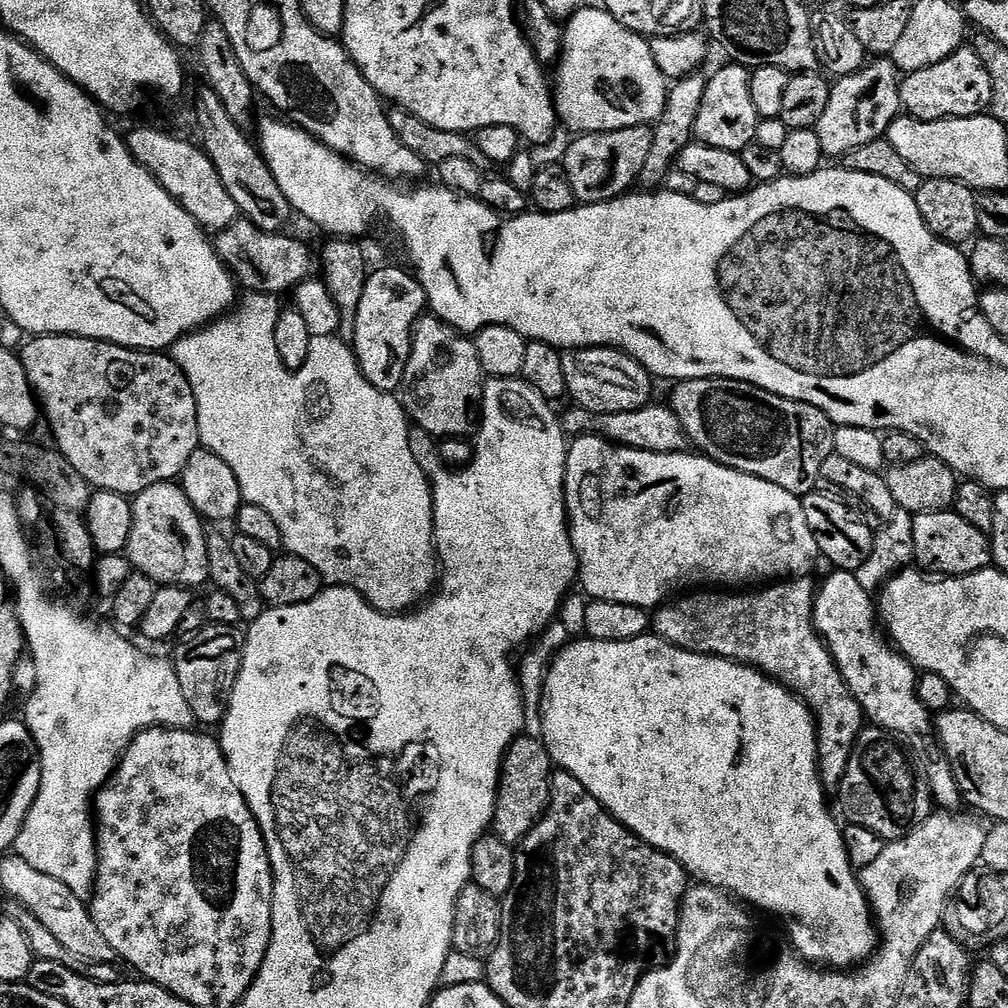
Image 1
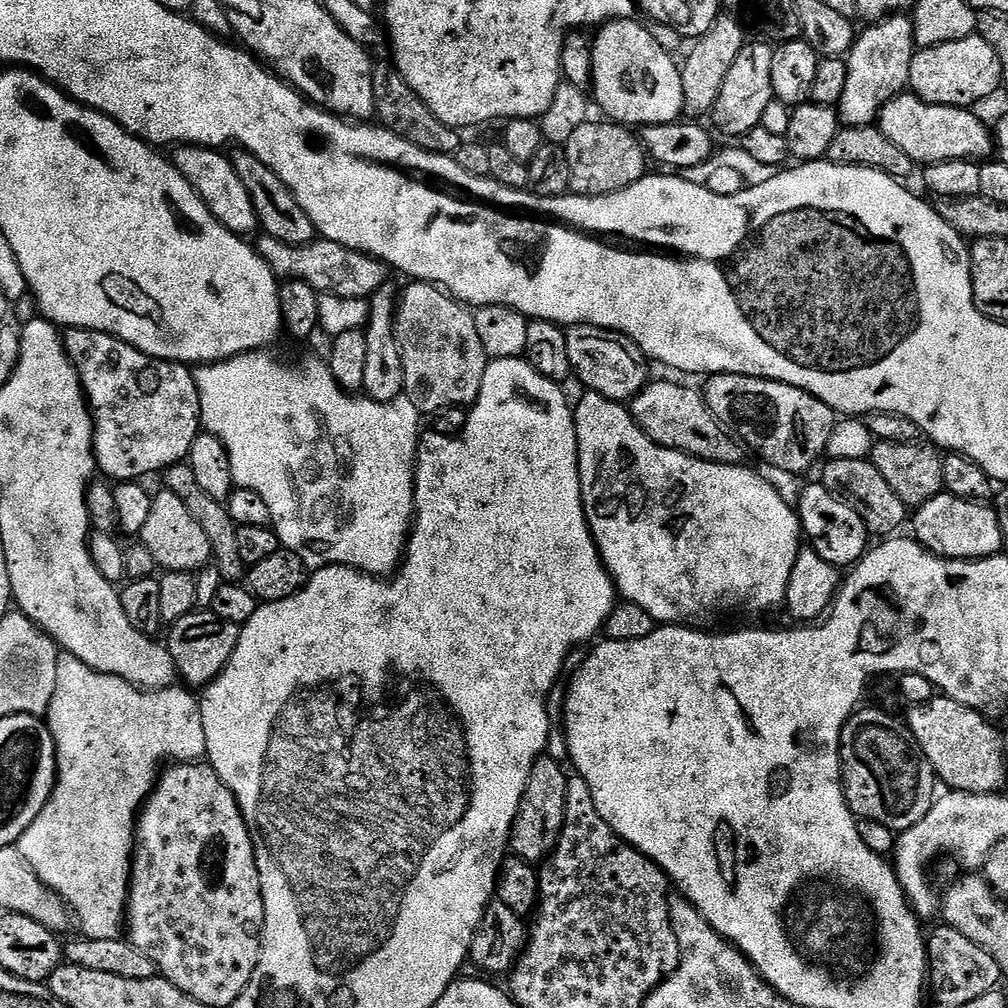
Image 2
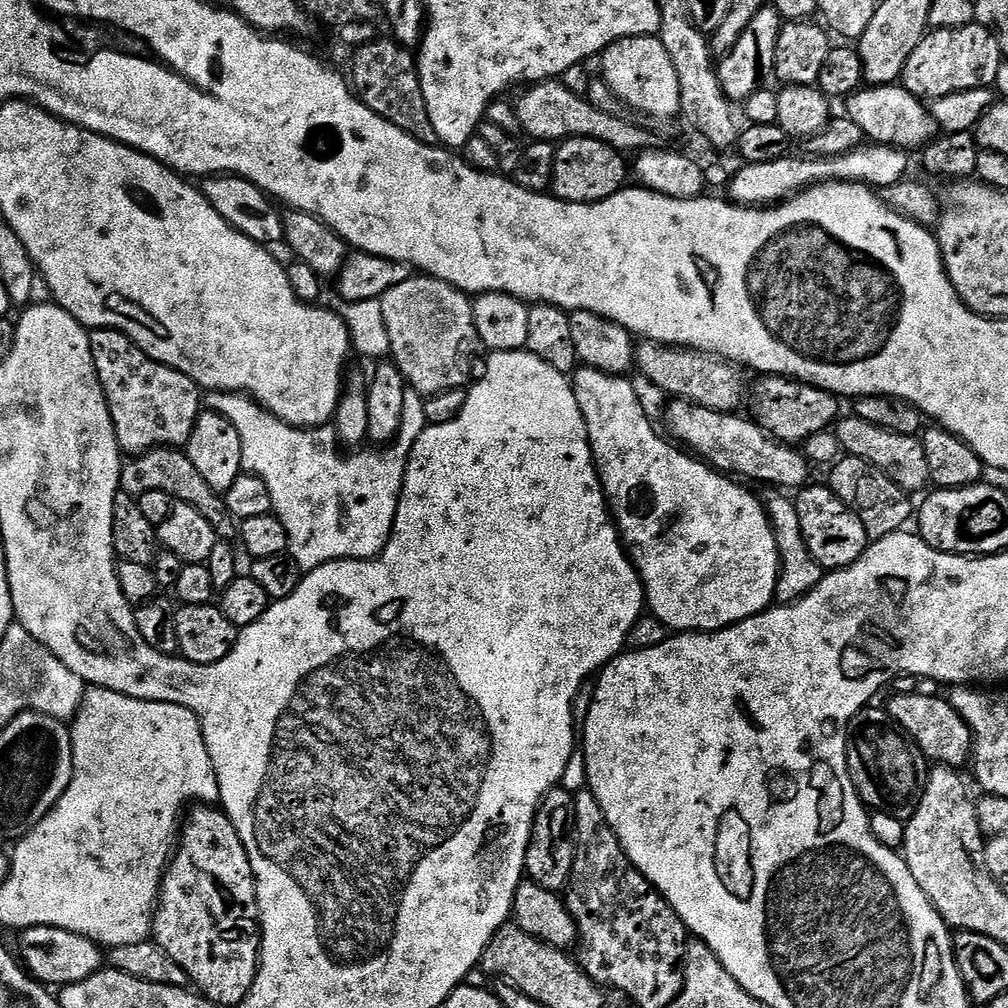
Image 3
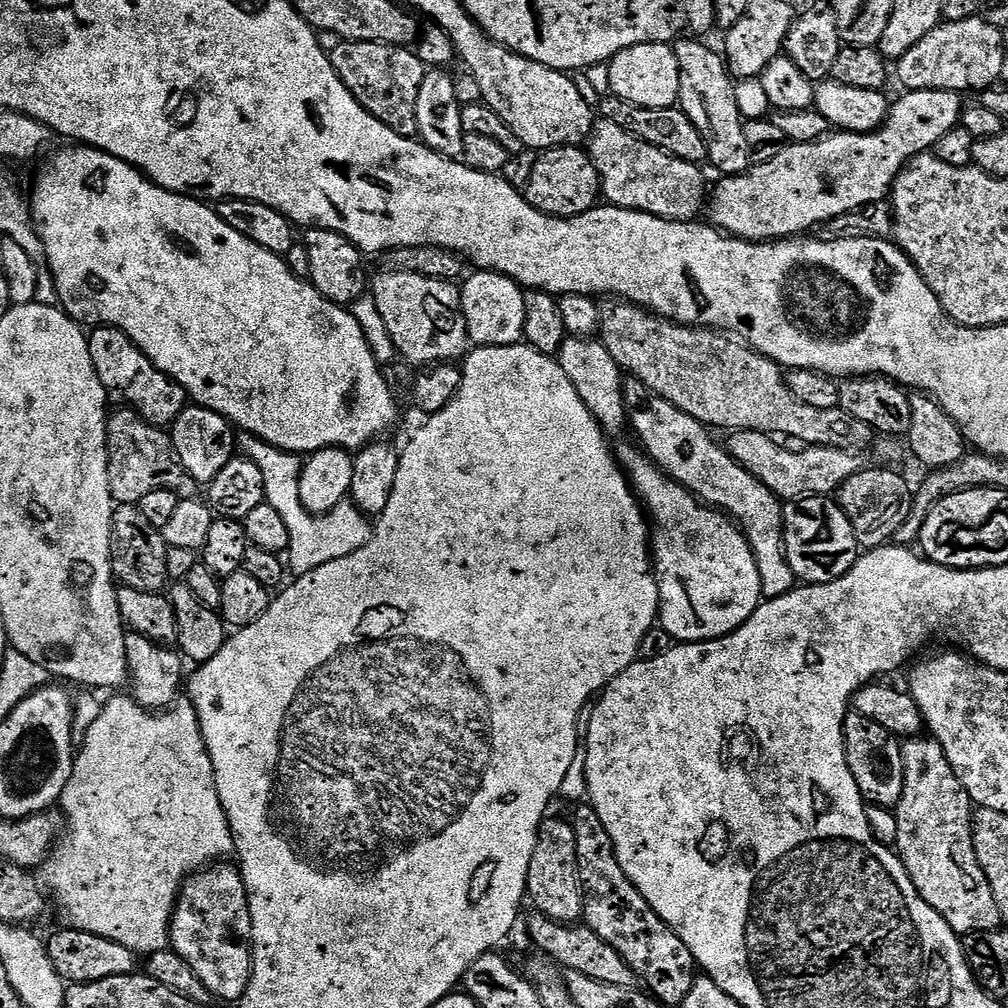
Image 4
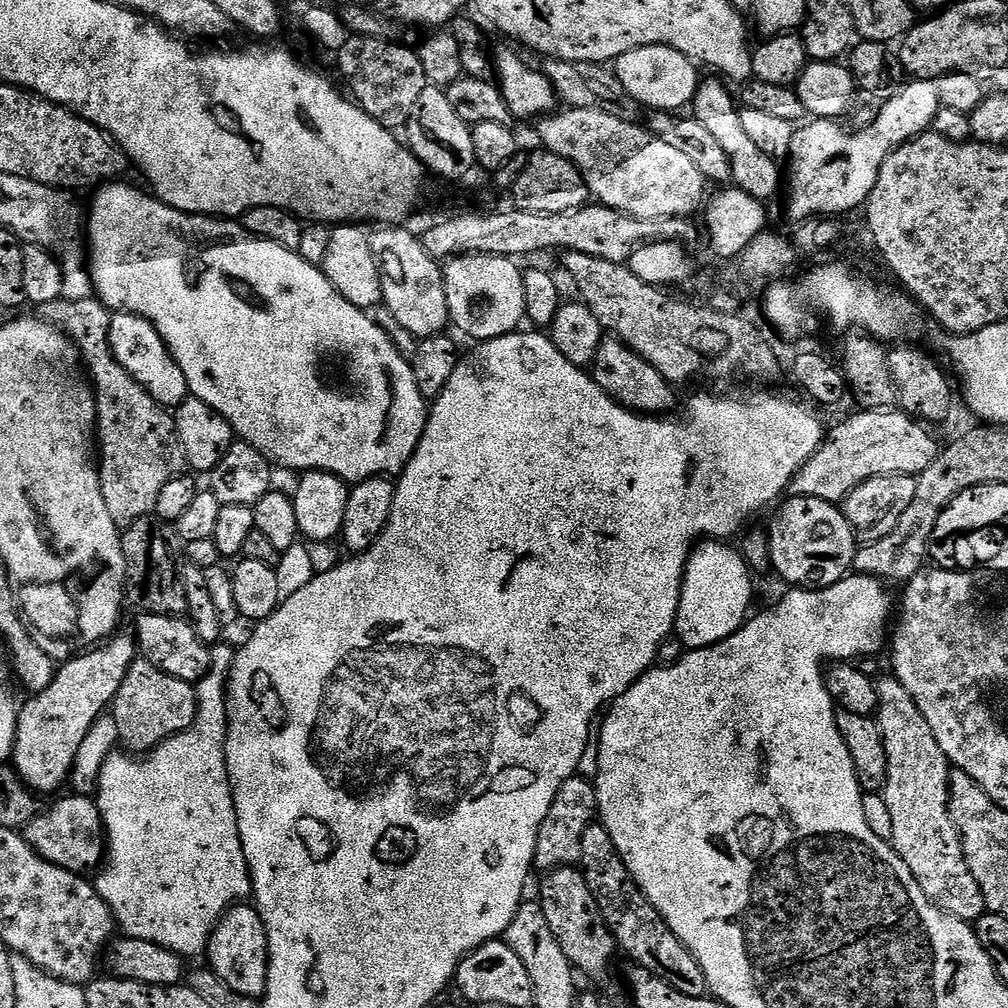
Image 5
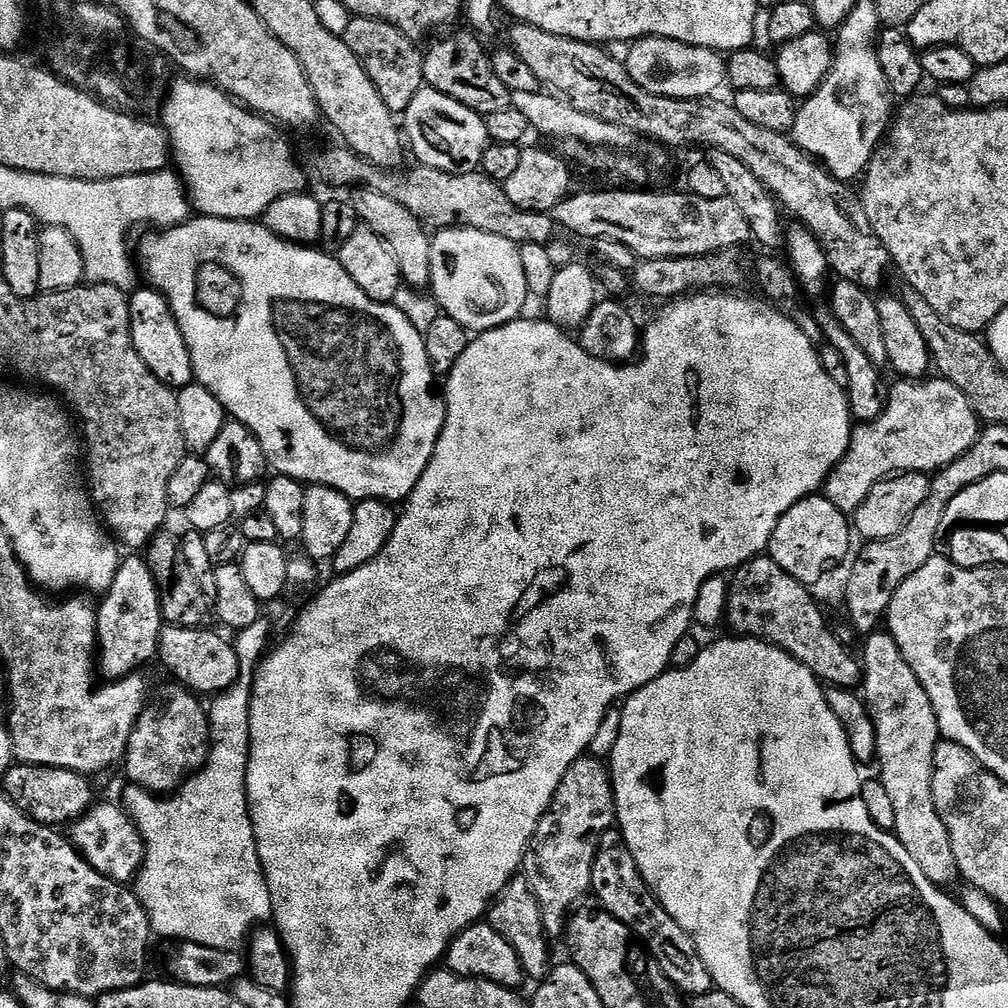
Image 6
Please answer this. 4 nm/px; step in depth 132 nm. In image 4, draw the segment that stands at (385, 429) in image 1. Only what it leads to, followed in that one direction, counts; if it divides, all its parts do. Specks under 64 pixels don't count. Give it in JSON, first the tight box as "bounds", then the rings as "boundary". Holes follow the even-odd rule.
{"bounds":[242,438,374,576],"boundary":[[[248,438],[245,441],[242,444],[243,455],[256,463],[266,478],[267,503],[272,504],[282,514],[282,518],[286,518],[286,526],[290,530],[286,560],[296,576],[310,574],[310,570],[318,570],[318,566],[326,566],[326,562],[346,558],[354,554],[354,550],[362,550],[362,546],[366,546],[366,542],[372,537],[374,524],[356,504],[345,502],[320,515],[308,512],[299,490],[301,457],[283,452],[280,448],[267,444],[265,440]]]}

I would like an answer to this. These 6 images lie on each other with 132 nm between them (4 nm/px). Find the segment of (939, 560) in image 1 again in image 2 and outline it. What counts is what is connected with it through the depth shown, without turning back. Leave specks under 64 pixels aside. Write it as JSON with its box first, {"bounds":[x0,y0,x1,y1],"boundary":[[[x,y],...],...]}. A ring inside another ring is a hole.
{"bounds":[910,494,1006,560],"boundary":[[[951,494],[935,496],[920,505],[911,517],[910,528],[911,524],[920,545],[946,560],[984,560],[988,556],[1001,555],[1003,548],[1000,547],[1006,544],[995,507]]]}

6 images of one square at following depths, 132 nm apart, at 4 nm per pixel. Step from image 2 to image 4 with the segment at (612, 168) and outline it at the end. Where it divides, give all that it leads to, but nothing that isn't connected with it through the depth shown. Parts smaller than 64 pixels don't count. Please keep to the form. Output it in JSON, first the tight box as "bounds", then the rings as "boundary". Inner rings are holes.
{"bounds":[526,144,602,216],"boundary":[[[564,144],[561,148],[545,148],[536,157],[526,195],[539,212],[547,212],[549,216],[577,216],[597,207],[602,196],[600,175],[583,147]]]}

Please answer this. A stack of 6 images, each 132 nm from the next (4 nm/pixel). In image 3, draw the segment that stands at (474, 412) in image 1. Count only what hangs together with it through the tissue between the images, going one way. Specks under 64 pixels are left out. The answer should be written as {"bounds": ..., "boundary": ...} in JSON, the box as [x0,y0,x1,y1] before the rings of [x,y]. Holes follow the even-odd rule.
{"bounds":[379,274,486,398],"boundary":[[[414,274],[406,282],[394,286],[394,290],[386,290],[386,294],[379,300],[389,335],[391,363],[403,374],[405,385],[411,391],[429,398],[455,388],[467,389],[477,379],[486,349],[474,326],[472,300],[465,293],[433,276]]]}

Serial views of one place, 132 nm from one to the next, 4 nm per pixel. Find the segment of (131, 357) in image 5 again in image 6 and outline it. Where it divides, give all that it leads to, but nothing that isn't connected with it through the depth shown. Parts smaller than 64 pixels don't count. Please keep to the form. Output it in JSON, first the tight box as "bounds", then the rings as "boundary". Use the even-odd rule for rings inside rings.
{"bounds":[128,290,193,390],"boundary":[[[155,290],[148,292],[133,291],[128,300],[129,306],[129,330],[132,339],[132,348],[137,352],[138,358],[148,368],[150,374],[171,390],[185,388],[193,383],[192,363],[180,333],[180,327],[172,317],[168,304],[164,297]]]}

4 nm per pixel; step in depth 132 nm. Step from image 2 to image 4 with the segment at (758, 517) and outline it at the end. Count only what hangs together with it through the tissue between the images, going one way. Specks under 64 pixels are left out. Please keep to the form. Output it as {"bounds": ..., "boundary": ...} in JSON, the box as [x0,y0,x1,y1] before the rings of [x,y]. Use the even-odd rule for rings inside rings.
{"bounds":[558,335,762,644],"boundary":[[[569,335],[558,353],[558,363],[570,378],[570,382],[592,415],[604,427],[605,433],[620,432],[626,428],[626,409],[624,406],[625,373],[614,362],[614,354],[600,338],[585,338]],[[639,447],[636,448],[619,449],[618,456],[655,528],[650,543],[656,581],[660,586],[659,627],[665,628],[673,641],[685,644],[699,640],[717,640],[736,632],[762,603],[758,566],[748,539],[725,513],[701,502],[677,480],[667,476],[658,465],[652,463]]]}

